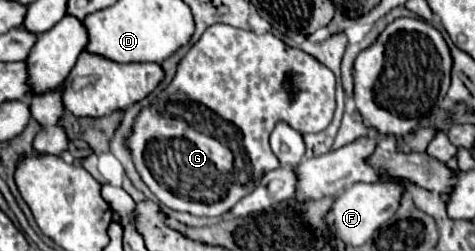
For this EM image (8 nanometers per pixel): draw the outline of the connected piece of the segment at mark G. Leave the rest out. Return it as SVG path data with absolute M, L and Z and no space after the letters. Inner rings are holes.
M213 24L181 58L171 84L149 106L141 108L125 144L139 176L159 202L193 216L221 216L243 196L251 194L265 172L281 166L269 148L269 134L279 120L295 124L301 132L321 132L329 126L333 112L335 74L327 66L303 50L287 48L273 34L255 34L227 24ZM287 72L293 74L293 82L299 86L295 98L289 98L283 88L287 86Z

